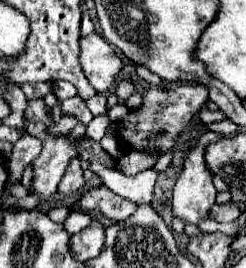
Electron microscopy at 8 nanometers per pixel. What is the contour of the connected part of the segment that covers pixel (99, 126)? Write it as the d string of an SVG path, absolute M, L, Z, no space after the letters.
M101 114L101 116L95 116L93 120L91 120L91 124L87 126L87 136L91 138L91 140L101 140L103 136L105 136L105 132L107 132L107 126L109 126L111 122L109 122L109 116L107 114Z

